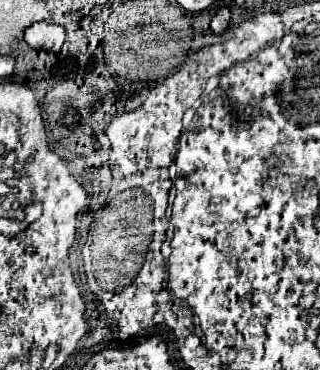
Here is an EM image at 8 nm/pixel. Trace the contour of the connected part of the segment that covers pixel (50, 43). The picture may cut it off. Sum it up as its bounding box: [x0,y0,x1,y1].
[24,22,64,50]

